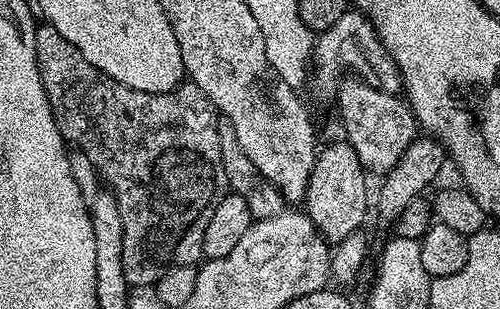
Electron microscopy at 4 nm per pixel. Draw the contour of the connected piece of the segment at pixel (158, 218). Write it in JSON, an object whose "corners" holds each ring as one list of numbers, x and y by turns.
{"corners":[[40,24,36,27,34,36,34,52,38,60,38,76,42,76,42,88,46,88,46,100,50,104,50,112,54,116,56,126,69,147,80,150,90,158,93,168,96,169,99,181,103,183,117,200,122,218,122,272,129,287,155,286,157,280,164,275,164,271,172,266,196,266,201,261,204,249,202,236,206,236,206,224,210,224,210,216,214,216,214,208,228,190,226,172,222,168,222,148,218,144,218,111,212,102,191,80,185,80,170,92,138,92,138,88,126,88,126,84,118,84,110,76,106,76,74,44,66,41,53,26]]}

